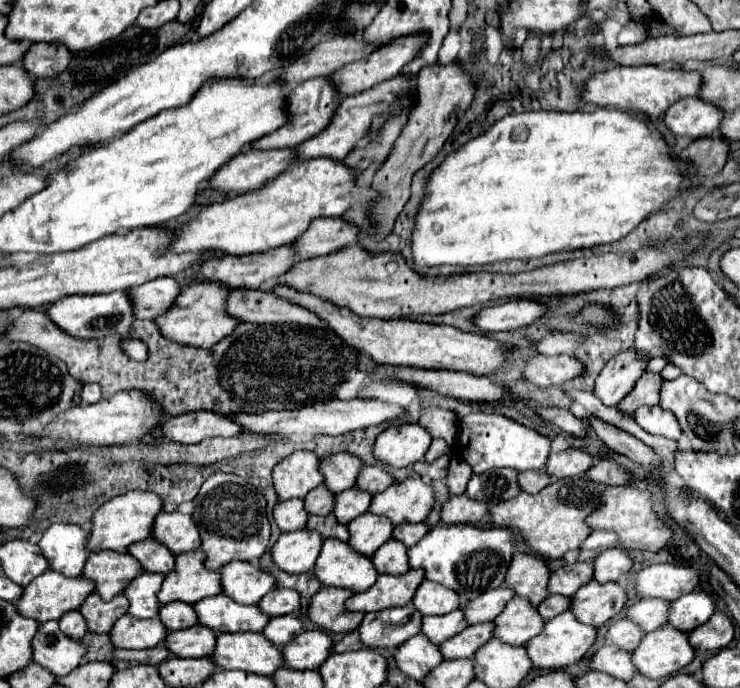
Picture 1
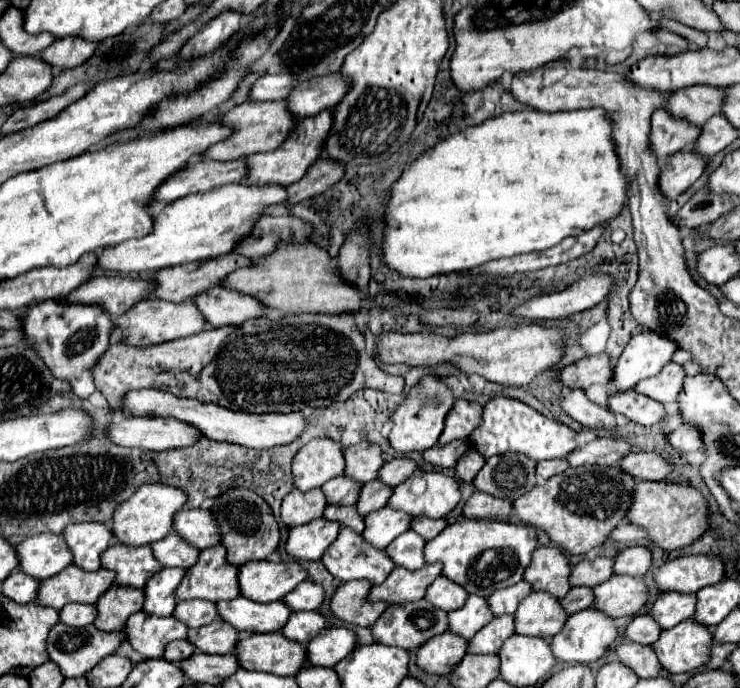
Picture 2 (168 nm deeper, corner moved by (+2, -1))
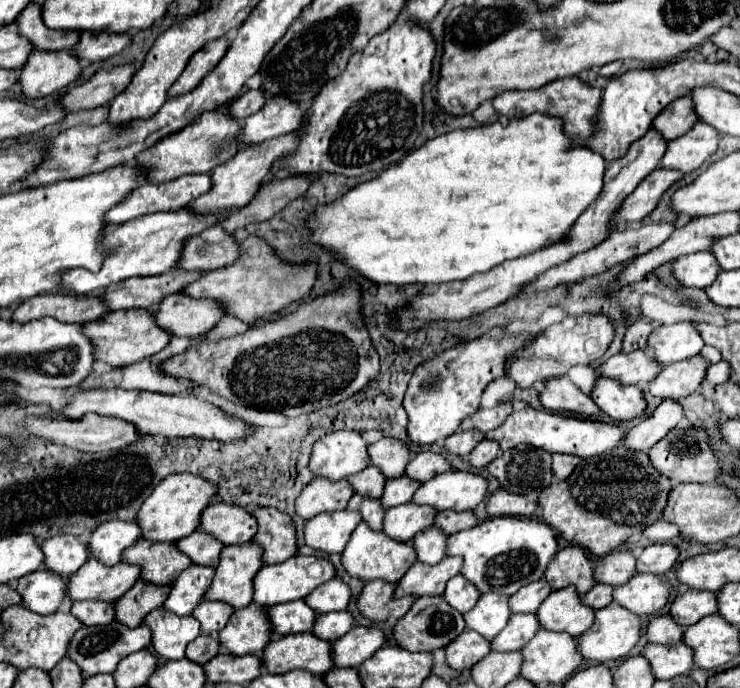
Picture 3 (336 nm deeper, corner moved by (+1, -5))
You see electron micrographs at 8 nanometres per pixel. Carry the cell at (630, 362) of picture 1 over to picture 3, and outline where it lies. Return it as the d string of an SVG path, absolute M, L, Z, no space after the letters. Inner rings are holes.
M691 323L661 325L647 339L647 349L653 349L653 359L659 363L659 367L695 357L703 345L701 335Z

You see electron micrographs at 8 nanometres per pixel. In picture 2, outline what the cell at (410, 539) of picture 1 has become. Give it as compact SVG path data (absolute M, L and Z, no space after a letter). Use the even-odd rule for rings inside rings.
M416 517L414 521L412 521L412 529L416 531L416 533L420 533L426 541L430 541L430 539L434 539L444 527L448 525L448 521L444 519L444 517L440 517L440 519L428 519L428 517Z

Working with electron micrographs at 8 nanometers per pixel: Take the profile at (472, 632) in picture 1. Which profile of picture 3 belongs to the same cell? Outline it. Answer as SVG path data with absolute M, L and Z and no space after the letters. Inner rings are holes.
M535 613L511 615L505 629L491 639L491 651L519 651L539 629Z

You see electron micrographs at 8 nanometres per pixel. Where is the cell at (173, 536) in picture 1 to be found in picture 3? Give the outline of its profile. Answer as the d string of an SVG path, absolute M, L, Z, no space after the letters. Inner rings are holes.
M215 503L201 513L199 529L203 533L213 535L223 545L237 545L249 543L253 539L257 523L243 507Z

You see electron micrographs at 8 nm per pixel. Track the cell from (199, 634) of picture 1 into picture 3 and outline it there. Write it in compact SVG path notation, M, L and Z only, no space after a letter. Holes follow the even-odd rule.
M251 603L233 611L229 623L219 631L219 645L231 655L261 655L269 637L269 623L261 615L261 605Z

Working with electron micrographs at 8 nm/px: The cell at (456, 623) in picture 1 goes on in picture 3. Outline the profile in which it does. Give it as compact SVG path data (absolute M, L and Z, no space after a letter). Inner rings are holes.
M497 593L481 595L477 605L471 611L463 613L467 629L477 631L487 641L491 641L507 625L507 619L511 615L507 607L507 599L509 597Z

